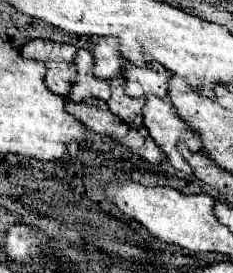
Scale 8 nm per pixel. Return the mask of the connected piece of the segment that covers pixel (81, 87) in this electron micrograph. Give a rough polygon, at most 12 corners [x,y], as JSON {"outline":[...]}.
{"outline":[[75,58],[79,76],[69,98],[109,100],[111,86],[93,74],[91,60]]}

